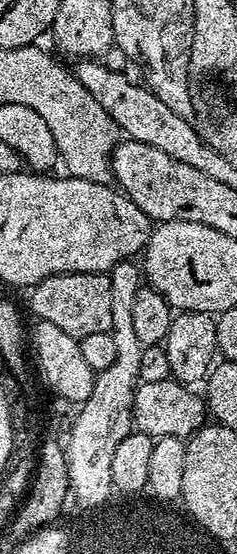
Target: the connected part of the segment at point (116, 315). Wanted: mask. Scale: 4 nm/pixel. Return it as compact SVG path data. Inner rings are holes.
M137 261L117 262L108 272L112 284L112 328L110 335L116 344L116 360L108 368L97 371L94 376L92 396L81 403L74 423L65 439L68 476L73 501L94 510L115 493L112 484L112 455L116 444L132 432L134 426L134 393L140 376L140 352L142 345L132 329L132 308L136 305L136 292L144 282L144 274Z

